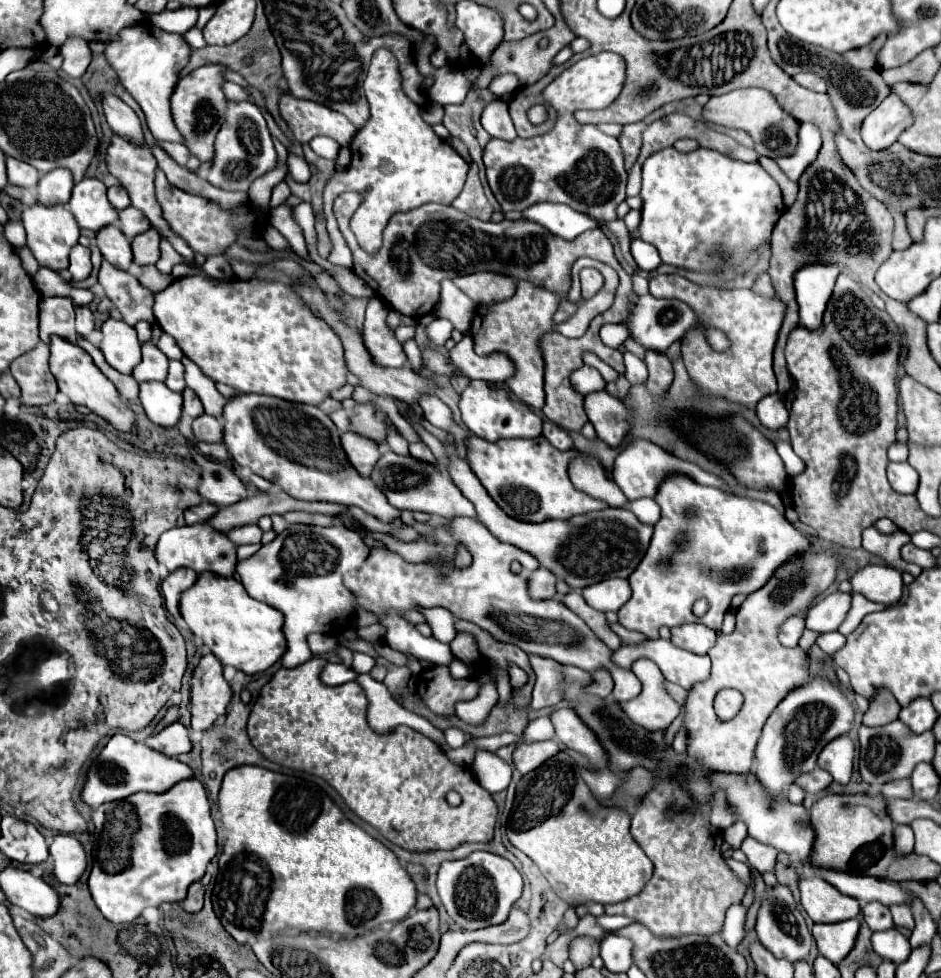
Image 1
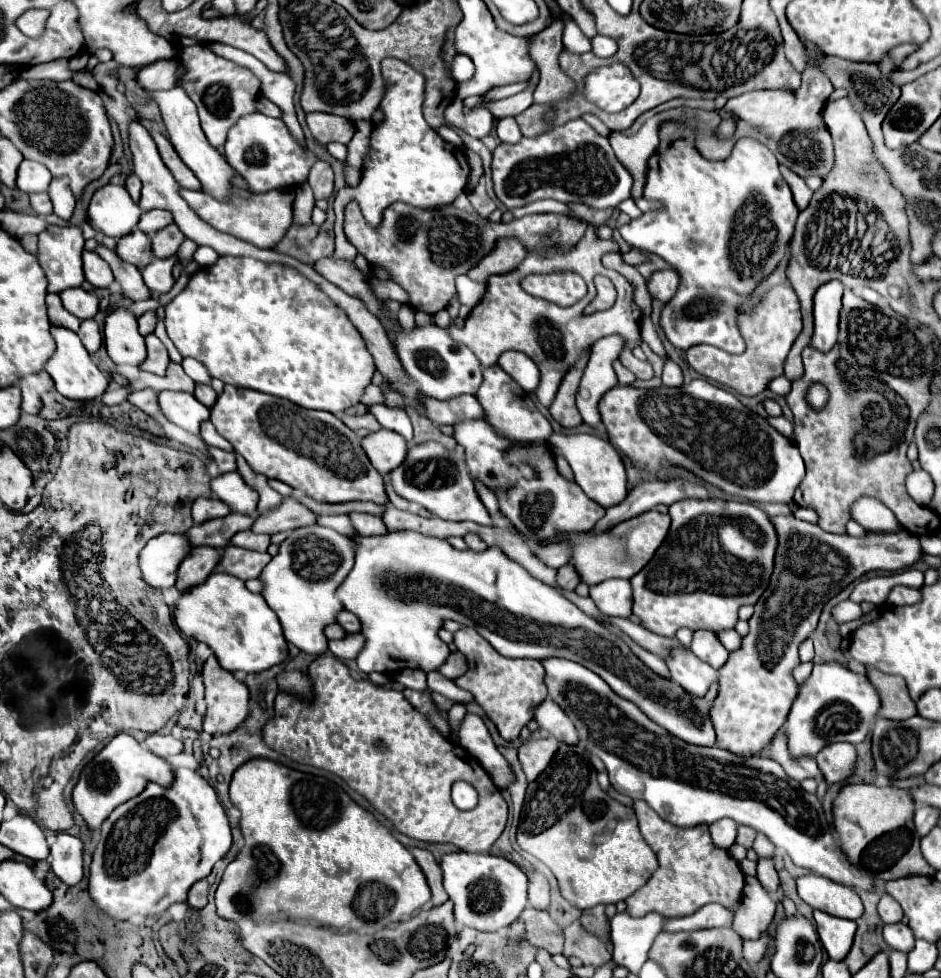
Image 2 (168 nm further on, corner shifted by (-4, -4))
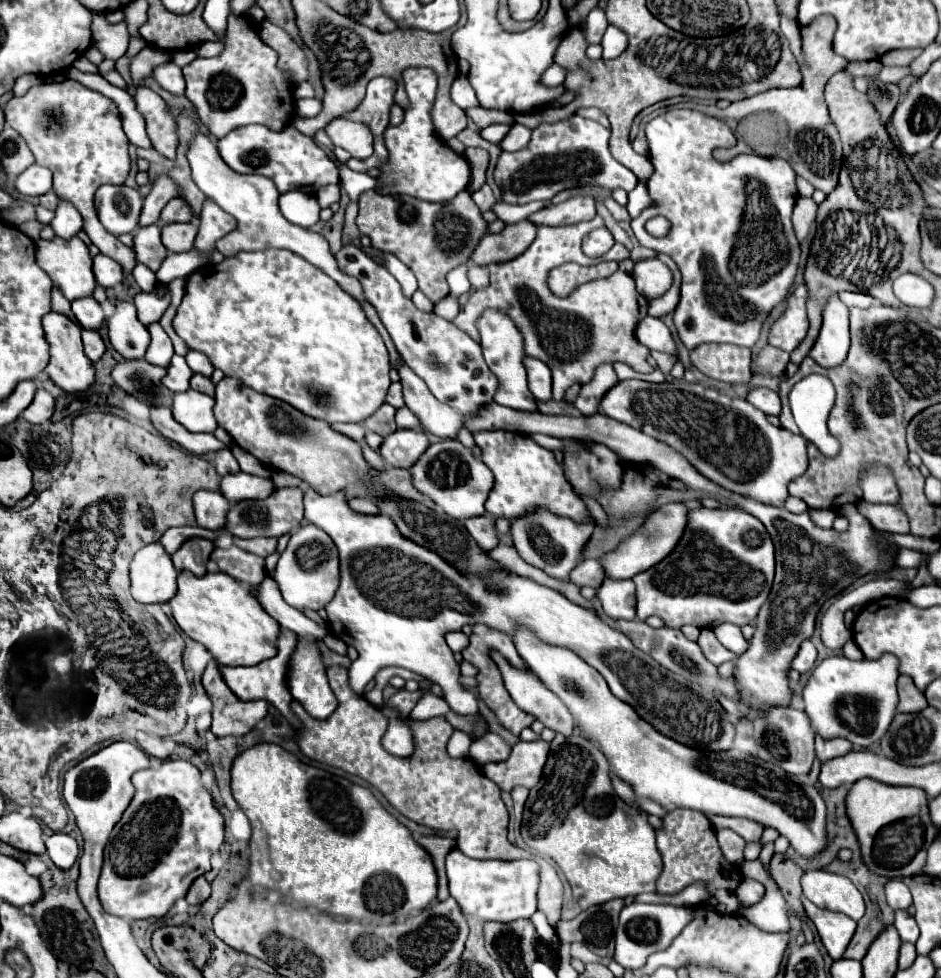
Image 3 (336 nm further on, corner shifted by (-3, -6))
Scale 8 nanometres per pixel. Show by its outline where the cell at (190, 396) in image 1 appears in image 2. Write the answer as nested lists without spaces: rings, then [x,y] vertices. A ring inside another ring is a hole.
[[[195,385],[195,399],[197,401],[201,401],[205,407],[213,407],[215,405],[215,401],[217,401],[217,395],[215,395],[215,391],[207,385],[207,387],[199,387],[199,385]]]

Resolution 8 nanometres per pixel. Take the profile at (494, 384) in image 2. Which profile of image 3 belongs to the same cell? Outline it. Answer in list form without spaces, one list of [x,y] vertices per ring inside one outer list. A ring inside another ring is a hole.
[[[484,309],[484,313],[478,317],[476,321],[476,329],[480,333],[480,345],[482,345],[482,353],[484,359],[488,363],[488,367],[494,371],[494,375],[498,375],[498,381],[502,381],[502,389],[498,389],[498,393],[494,395],[494,401],[498,405],[504,407],[512,407],[512,409],[520,409],[520,411],[536,411],[536,399],[528,389],[528,375],[526,375],[526,367],[524,367],[524,339],[522,333],[518,331],[516,323],[500,309]]]

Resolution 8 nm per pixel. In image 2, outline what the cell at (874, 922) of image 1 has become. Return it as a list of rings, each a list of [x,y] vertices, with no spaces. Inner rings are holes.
[[[887,893],[879,899],[877,911],[879,911],[879,917],[883,923],[899,923],[903,919],[903,911],[901,911],[899,903],[895,903],[895,899],[891,899]]]

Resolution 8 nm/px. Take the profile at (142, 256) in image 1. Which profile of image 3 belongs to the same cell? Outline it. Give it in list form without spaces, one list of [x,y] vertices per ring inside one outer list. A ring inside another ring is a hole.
[[[170,223],[162,227],[162,243],[168,251],[190,251],[194,247],[194,239],[198,233],[198,223]]]

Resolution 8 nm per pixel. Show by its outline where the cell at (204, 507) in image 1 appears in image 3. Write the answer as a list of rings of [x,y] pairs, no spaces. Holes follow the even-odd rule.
[[[220,491],[194,493],[194,513],[202,529],[222,529],[226,525],[226,509],[230,509],[230,501],[226,501],[226,497]]]

